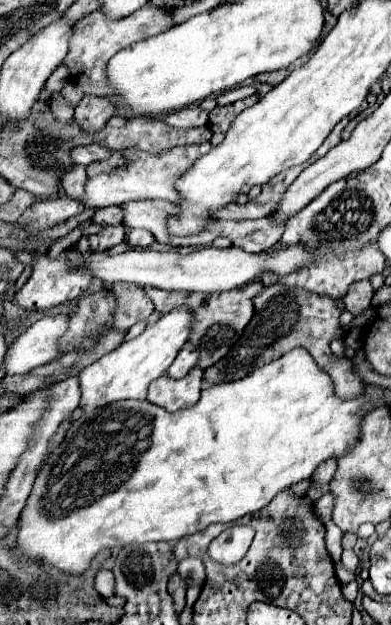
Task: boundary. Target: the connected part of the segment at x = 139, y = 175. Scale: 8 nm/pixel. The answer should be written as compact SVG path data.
M211 143L203 145L185 145L173 147L163 153L145 153L137 149L113 151L109 159L91 163L87 167L89 181L85 185L85 205L91 207L107 207L107 205L121 205L127 201L143 201L143 199L167 199L171 203L183 203L183 195L175 191L175 179L187 173L187 169L205 153L211 151Z

